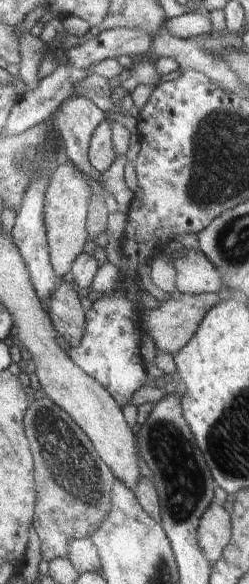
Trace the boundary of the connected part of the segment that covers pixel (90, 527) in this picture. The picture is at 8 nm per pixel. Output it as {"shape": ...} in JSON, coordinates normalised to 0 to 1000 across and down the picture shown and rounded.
{"shape":[[[181,678],[129,683],[100,711],[96,731],[141,781],[141,820],[153,827],[153,858],[133,902],[165,926],[173,957],[189,962],[277,954],[277,930],[293,923],[361,920],[426,892],[454,870],[454,841],[466,815],[386,772],[353,743],[237,692]]]}

